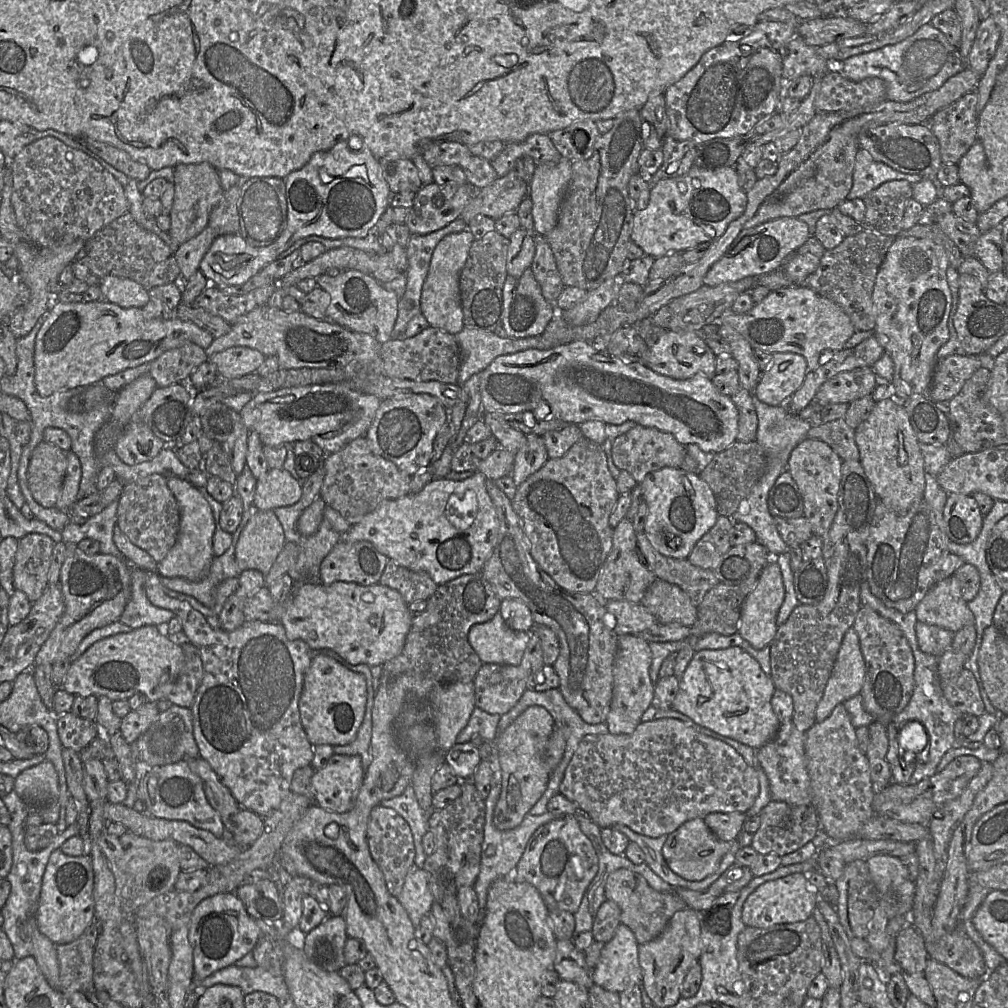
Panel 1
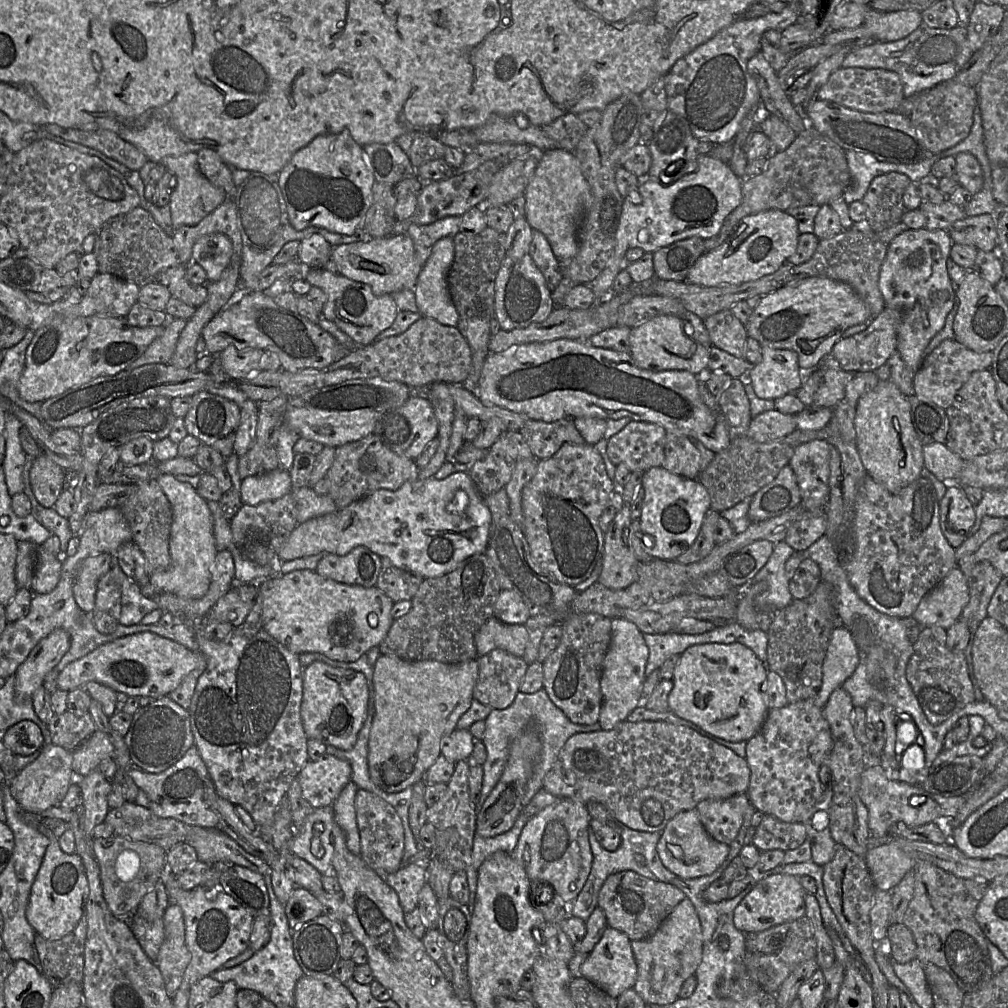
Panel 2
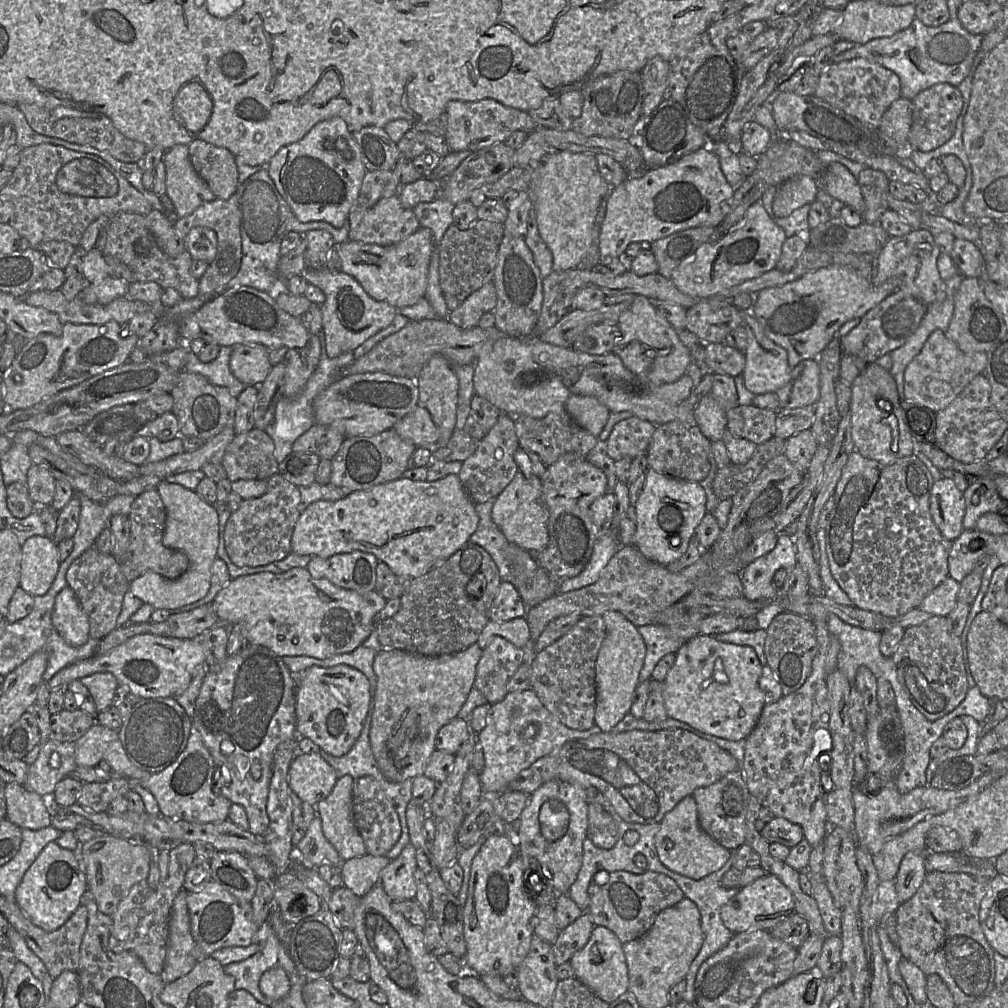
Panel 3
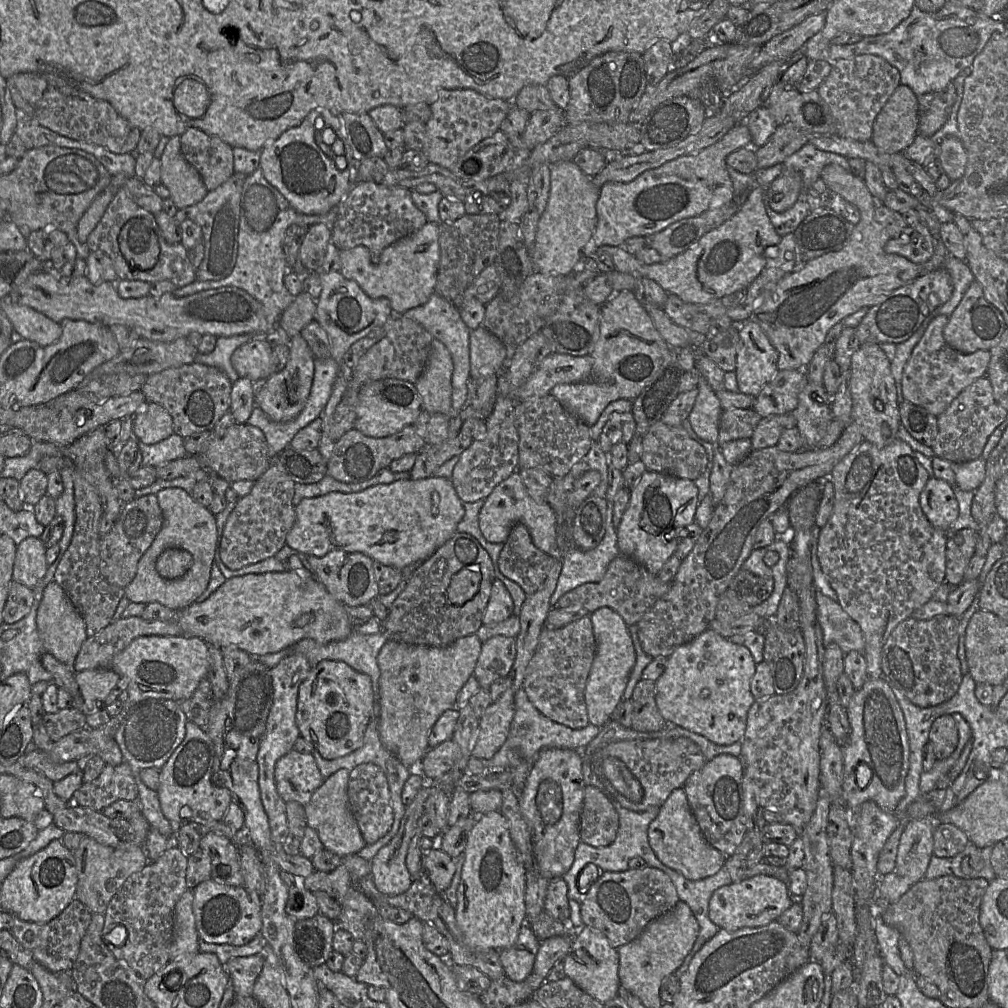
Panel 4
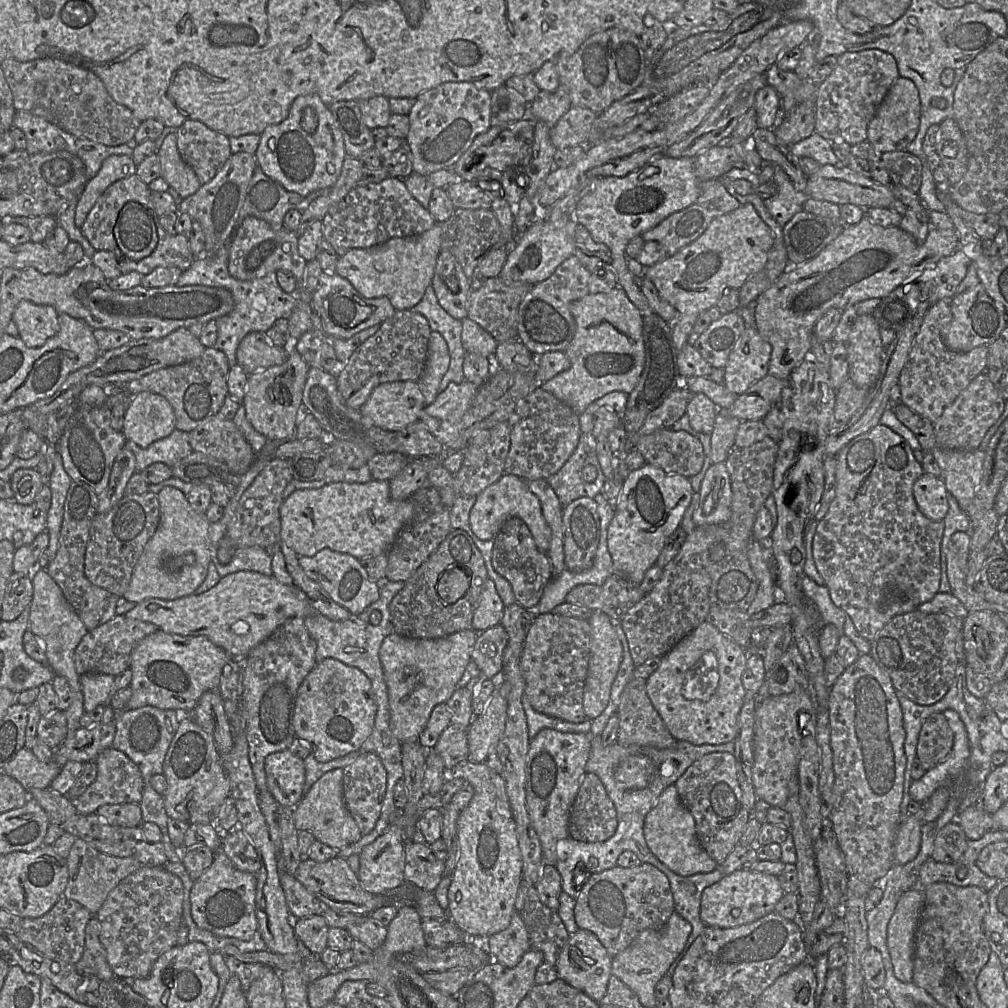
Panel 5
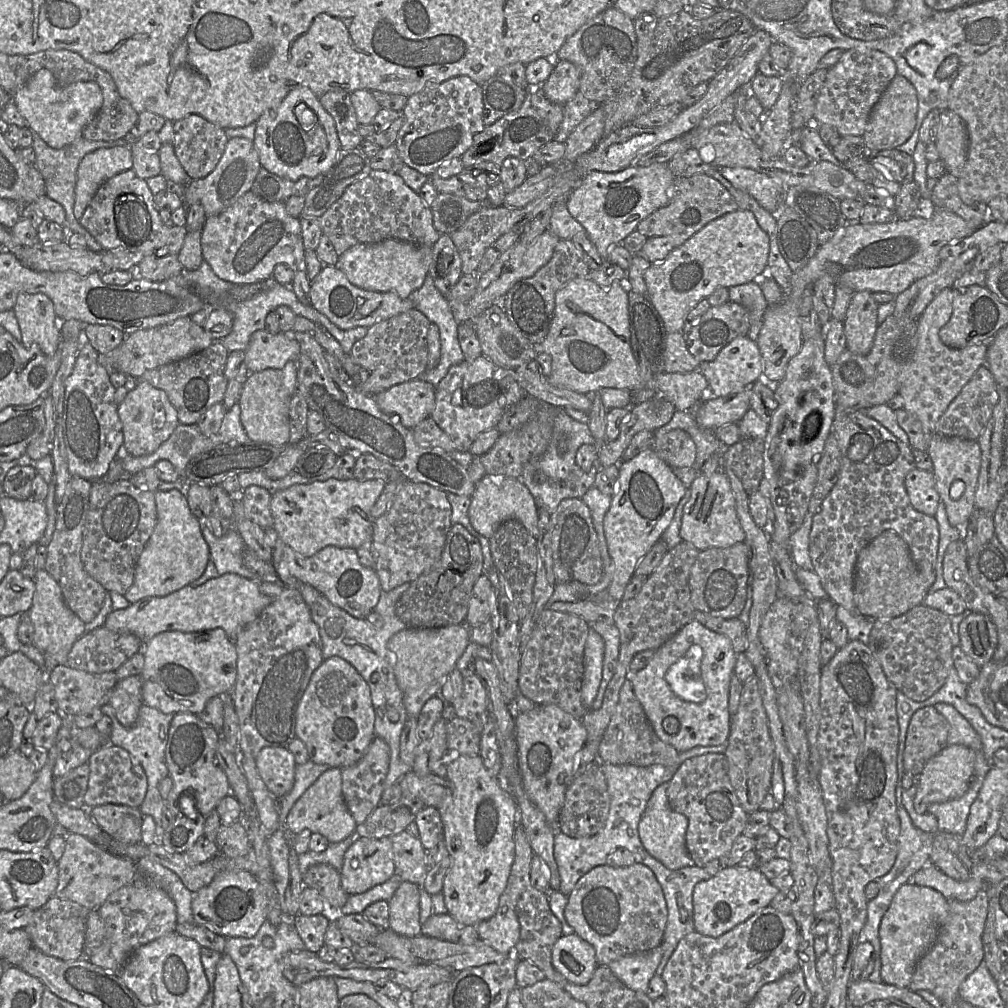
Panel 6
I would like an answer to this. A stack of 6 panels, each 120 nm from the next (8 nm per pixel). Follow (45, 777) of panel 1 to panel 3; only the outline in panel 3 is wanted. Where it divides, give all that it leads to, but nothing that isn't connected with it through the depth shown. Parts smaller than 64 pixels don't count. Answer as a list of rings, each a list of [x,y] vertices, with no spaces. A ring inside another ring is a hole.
[[[47,741],[41,746],[37,759],[29,765],[24,787],[38,795],[48,798],[52,796],[56,785],[65,777],[72,776],[77,765],[75,762],[75,743]]]

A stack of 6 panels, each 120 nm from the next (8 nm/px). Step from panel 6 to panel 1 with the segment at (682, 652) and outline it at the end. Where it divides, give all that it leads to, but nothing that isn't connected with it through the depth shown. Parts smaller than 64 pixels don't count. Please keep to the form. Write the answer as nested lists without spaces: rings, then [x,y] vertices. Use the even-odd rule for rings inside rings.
[[[739,646],[725,649],[703,649],[696,652],[679,682],[679,691],[672,708],[689,716],[697,724],[723,736],[758,749],[777,734],[781,722],[772,708],[772,697],[776,687],[759,662]]]

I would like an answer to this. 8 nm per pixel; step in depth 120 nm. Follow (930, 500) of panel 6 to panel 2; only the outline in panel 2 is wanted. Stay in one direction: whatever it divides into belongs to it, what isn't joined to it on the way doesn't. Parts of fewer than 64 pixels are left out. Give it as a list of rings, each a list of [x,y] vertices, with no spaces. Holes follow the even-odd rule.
[[[948,482],[946,486],[946,493],[939,501],[940,527],[948,543],[957,549],[969,537],[976,514],[974,505],[957,483]]]

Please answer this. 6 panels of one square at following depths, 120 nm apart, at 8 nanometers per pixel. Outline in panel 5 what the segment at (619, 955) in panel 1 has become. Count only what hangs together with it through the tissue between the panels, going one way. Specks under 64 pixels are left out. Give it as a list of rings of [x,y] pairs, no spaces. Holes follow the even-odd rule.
[[[579,929],[571,934],[557,958],[555,968],[559,979],[600,1002],[612,975],[612,958],[597,936],[589,930]]]

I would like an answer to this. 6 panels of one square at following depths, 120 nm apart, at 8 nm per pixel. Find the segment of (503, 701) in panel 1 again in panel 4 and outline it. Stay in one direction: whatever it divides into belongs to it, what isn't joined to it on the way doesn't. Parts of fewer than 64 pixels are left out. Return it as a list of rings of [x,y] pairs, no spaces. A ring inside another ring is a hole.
[[[494,636],[481,643],[481,652],[474,668],[474,676],[485,689],[509,674],[516,657],[516,640]]]

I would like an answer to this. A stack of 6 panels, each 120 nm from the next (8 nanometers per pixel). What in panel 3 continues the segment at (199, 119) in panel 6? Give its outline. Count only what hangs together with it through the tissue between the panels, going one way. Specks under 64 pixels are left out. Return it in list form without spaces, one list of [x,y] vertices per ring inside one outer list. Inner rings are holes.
[[[196,139],[188,144],[191,164],[219,199],[237,191],[238,170],[235,156],[228,149]]]

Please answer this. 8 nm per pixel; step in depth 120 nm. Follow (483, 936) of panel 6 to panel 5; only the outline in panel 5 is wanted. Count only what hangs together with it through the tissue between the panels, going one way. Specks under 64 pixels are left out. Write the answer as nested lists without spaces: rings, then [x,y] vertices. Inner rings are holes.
[[[514,911],[509,926],[484,940],[487,951],[505,967],[515,967],[531,949],[528,932],[522,917]]]

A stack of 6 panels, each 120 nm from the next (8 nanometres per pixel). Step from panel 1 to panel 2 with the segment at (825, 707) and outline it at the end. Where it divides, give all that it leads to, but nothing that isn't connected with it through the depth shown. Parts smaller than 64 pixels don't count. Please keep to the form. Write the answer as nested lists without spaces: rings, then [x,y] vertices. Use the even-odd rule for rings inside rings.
[[[844,626],[836,627],[831,634],[823,662],[821,688],[814,698],[818,707],[823,709],[831,693],[842,687],[855,671],[859,659],[859,649],[850,629]]]

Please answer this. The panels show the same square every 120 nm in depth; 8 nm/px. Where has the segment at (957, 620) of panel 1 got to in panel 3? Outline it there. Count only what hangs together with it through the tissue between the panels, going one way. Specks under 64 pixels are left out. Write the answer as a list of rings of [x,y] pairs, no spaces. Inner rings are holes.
[[[948,576],[923,599],[918,608],[931,616],[947,617],[956,606],[959,590],[960,583]]]

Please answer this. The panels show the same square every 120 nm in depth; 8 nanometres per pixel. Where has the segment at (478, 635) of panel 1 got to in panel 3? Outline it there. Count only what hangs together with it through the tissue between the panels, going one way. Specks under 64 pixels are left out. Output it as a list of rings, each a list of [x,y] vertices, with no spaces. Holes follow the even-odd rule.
[[[525,617],[508,621],[489,621],[479,635],[477,644],[484,649],[494,636],[501,636],[518,648],[524,648],[530,641],[530,629]]]

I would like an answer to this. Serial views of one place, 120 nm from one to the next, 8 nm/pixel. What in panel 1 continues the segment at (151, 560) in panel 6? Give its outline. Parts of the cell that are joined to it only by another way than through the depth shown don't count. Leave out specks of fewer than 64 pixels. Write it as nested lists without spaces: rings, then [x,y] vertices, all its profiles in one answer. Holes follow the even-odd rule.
[[[178,476],[166,478],[167,486],[180,509],[180,525],[177,539],[166,557],[157,565],[157,573],[168,578],[184,578],[192,582],[204,579],[209,572],[213,555],[215,530],[212,510],[199,489]]]

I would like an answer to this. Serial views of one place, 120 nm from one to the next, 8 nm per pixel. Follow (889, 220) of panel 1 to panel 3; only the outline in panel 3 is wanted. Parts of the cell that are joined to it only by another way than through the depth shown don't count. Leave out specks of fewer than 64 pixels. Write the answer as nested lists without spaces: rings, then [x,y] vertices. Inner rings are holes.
[[[866,167],[860,172],[858,183],[865,203],[864,222],[879,223],[883,213],[889,209],[887,195],[890,193],[890,180],[883,172]]]

